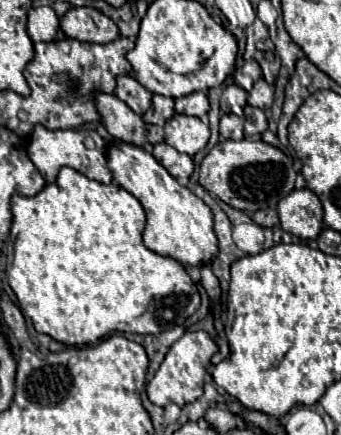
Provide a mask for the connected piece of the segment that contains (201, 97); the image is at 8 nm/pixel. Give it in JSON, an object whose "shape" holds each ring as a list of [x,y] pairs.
{"shape":[[[197,91],[191,95],[179,97],[179,99],[175,99],[175,111],[183,113],[183,115],[195,115],[195,117],[207,121],[207,111],[209,111],[207,95],[203,91]]]}

